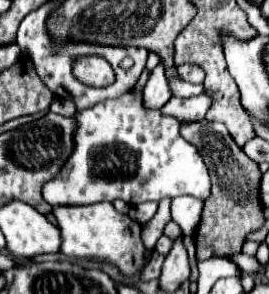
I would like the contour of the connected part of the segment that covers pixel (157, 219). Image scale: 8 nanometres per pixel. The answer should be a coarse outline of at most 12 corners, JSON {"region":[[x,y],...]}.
{"region":[[162,199],[158,213],[142,227],[142,241],[154,249],[170,221],[172,199]]}

